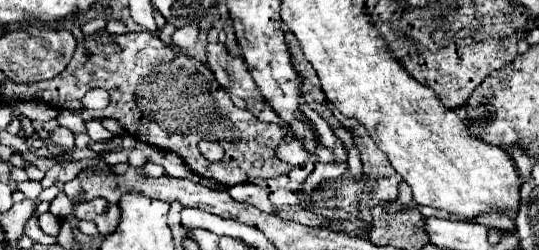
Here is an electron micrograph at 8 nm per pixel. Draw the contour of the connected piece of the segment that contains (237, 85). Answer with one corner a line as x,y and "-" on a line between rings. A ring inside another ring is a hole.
210,43
206,47
206,55
208,55
208,65
212,73
216,75
218,83
226,91
246,101
252,101
254,107
248,107
248,109
260,121
276,123
282,127
282,119
278,117
278,113
274,113
270,105
266,105
266,99
262,97
262,93
258,93
258,87
254,85
254,79
250,77
250,71
246,69
246,61
242,61
242,57
232,57
224,43

